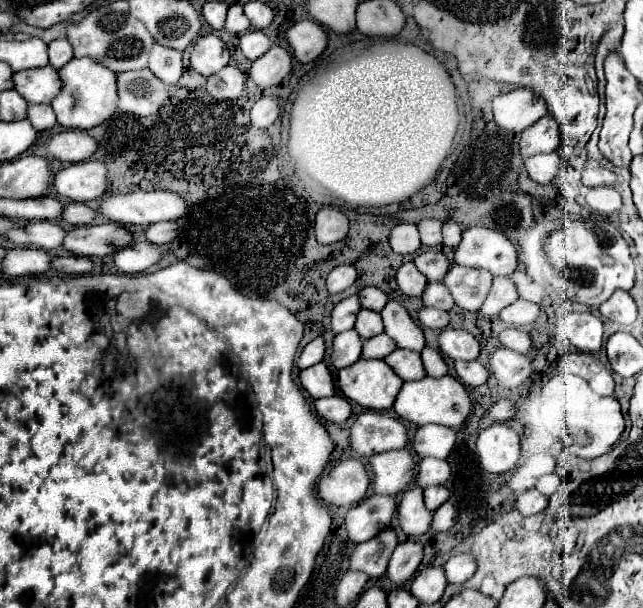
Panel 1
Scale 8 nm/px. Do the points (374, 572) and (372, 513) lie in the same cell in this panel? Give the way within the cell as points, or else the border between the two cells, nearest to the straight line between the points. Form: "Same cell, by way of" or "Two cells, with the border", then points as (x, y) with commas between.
Two cells, with the border (356, 545), (359, 545), (360, 543), (366, 542), (367, 540), (370, 540), (371, 538), (378, 536), (379, 532), (384, 532), (388, 527), (390, 527)

